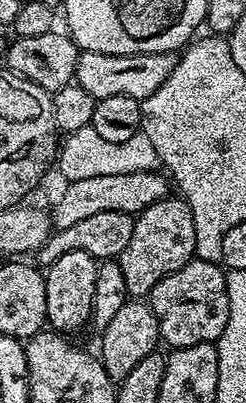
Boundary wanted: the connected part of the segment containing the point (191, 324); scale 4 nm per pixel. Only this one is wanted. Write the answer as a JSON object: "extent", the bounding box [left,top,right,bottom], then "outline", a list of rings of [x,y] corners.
{"extent":[148,259,228,348],"outline":[[[191,259],[176,269],[176,273],[168,273],[168,277],[156,281],[150,291],[148,302],[152,313],[156,315],[161,342],[167,343],[167,348],[217,344],[224,333],[224,325],[228,325],[227,272],[211,259]]]}

